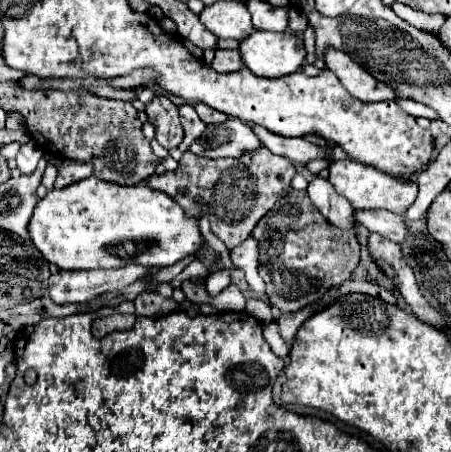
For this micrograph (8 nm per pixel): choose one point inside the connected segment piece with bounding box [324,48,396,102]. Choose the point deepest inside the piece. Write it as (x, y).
(354, 78)

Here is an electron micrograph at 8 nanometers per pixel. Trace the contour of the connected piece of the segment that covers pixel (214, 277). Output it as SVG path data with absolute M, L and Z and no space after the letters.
M218 270L206 276L206 290L216 294L220 292L220 288L226 288L230 284L230 272L228 270Z

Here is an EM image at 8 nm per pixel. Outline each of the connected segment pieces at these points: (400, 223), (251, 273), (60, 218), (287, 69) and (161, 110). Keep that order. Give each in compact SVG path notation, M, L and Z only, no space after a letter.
M356 210L356 222L394 242L402 242L408 236L402 216L396 216L388 210Z
M246 238L236 248L230 248L230 260L248 274L250 288L258 294L264 294L264 282L258 276L258 242L254 238Z
M96 176L84 178L68 188L50 190L38 200L32 220L28 222L28 234L34 246L40 250L48 264L56 264L60 270L92 270L92 268L120 268L126 264L144 266L172 266L174 262L196 254L202 244L198 220L184 214L184 210L164 192L150 190L144 182L134 186L108 184Z
M256 30L240 42L240 56L256 76L280 78L302 68L306 50L302 38L290 32Z
M156 96L150 104L146 104L146 114L150 124L156 128L156 140L166 150L178 148L184 138L184 130L178 116L178 106L166 96Z

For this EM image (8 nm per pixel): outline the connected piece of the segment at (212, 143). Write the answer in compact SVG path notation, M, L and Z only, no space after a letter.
M230 118L224 124L206 126L204 138L194 142L190 146L190 152L206 158L222 158L222 156L238 158L248 152L256 152L262 146L264 144L248 124L244 124L242 120Z

